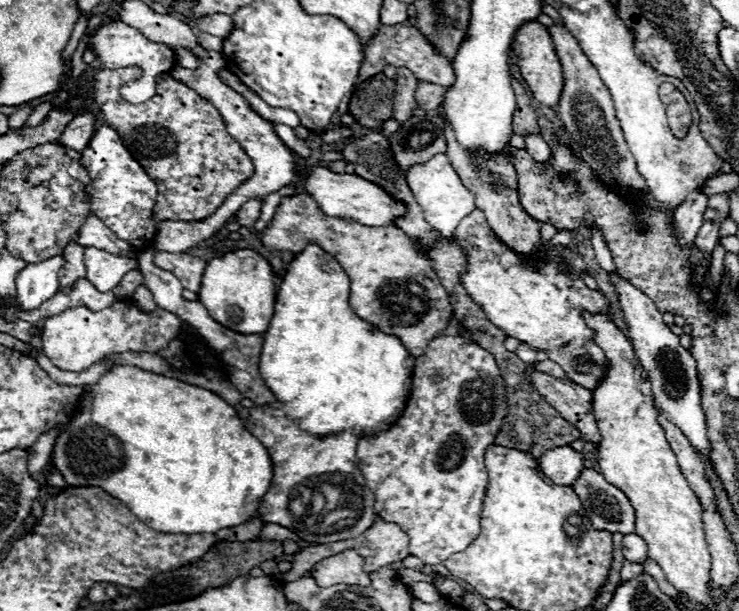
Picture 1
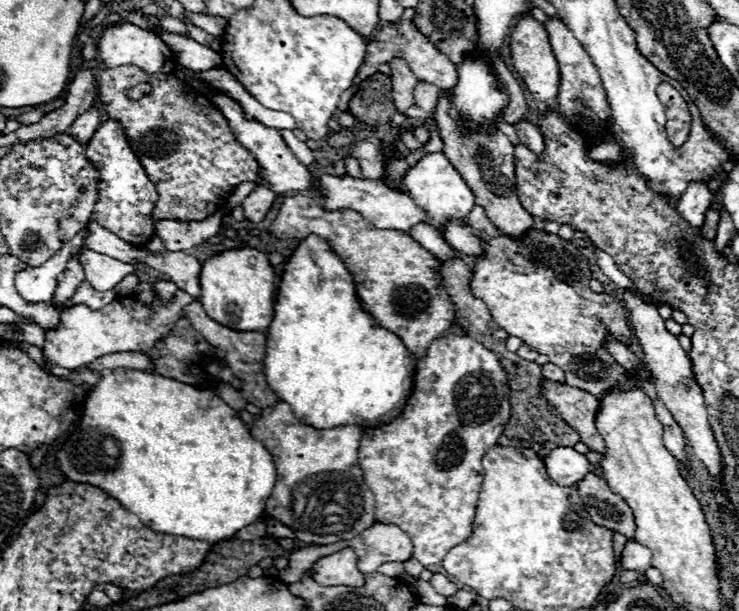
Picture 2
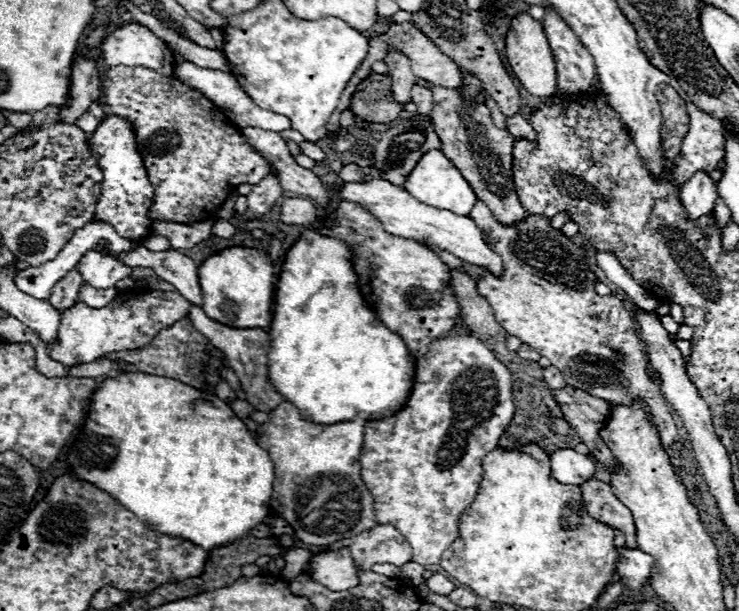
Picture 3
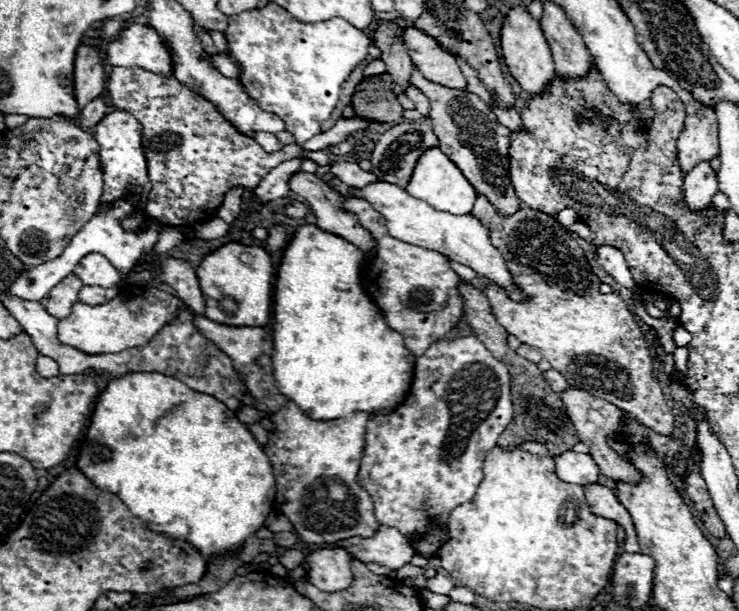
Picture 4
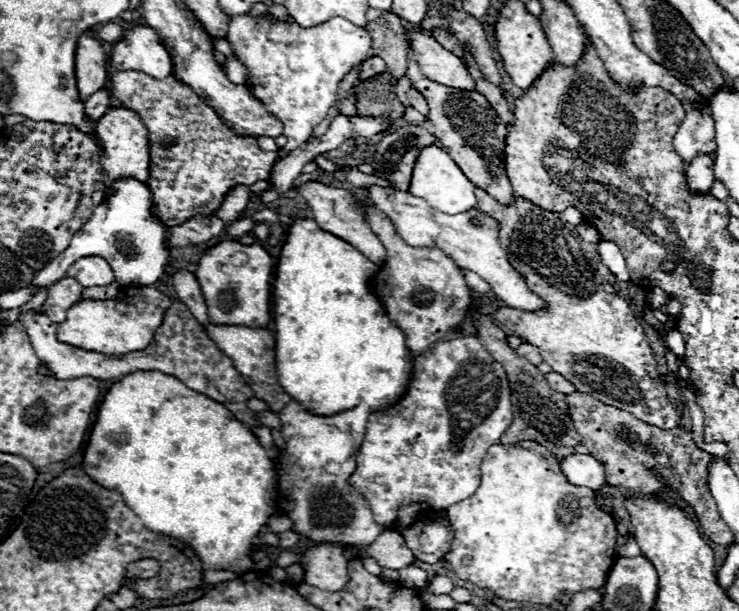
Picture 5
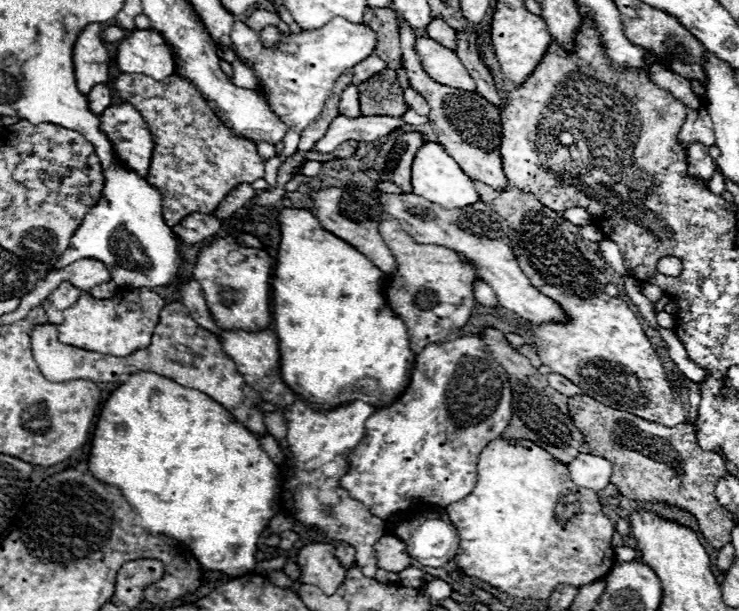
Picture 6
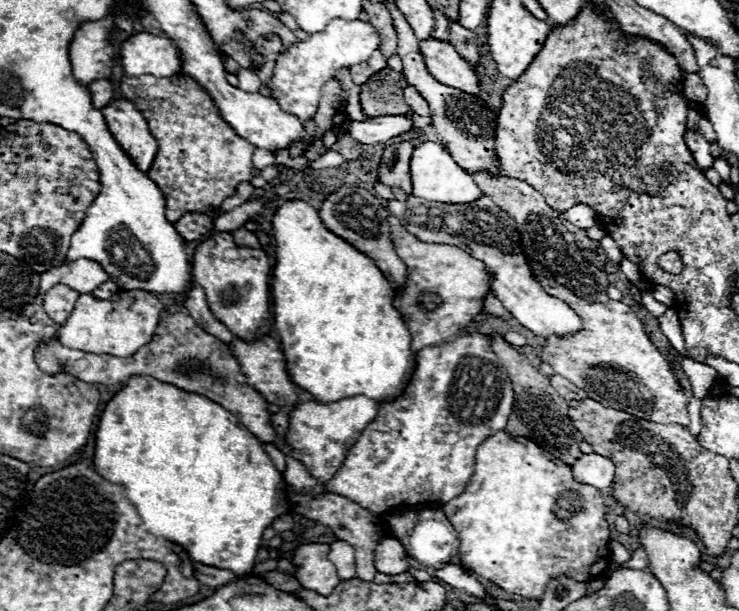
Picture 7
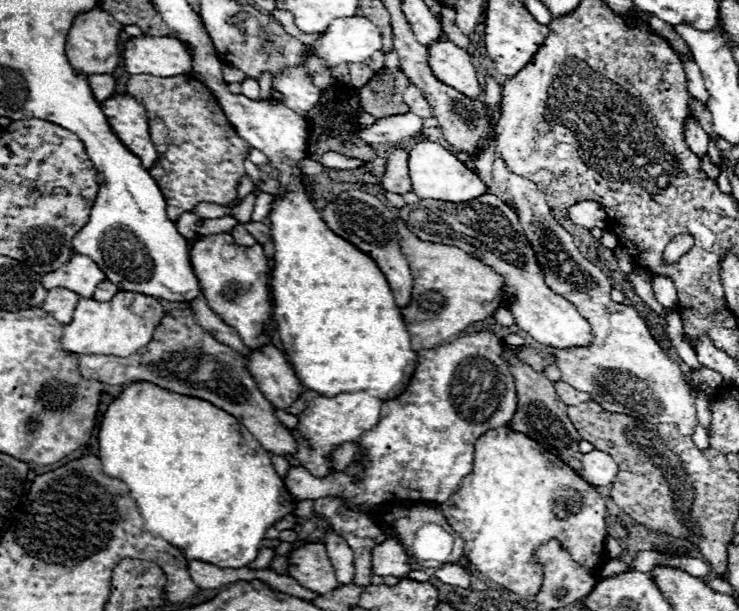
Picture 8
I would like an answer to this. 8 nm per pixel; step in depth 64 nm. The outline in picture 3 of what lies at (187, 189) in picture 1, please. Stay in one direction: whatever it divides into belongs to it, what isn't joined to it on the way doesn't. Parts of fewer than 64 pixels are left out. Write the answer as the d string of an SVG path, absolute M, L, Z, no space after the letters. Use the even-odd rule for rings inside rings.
M112 66L102 78L102 96L112 114L134 120L138 150L148 170L148 180L154 186L154 204L148 212L152 220L174 224L208 220L238 184L254 186L272 170L270 162L240 136L238 128L214 102L206 100L200 92L190 90L176 76L154 74L152 70L142 67Z

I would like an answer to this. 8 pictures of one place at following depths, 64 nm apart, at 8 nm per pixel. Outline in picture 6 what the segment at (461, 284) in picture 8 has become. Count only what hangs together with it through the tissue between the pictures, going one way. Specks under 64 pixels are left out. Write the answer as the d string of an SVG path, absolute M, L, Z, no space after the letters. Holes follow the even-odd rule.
M382 214L382 222L378 226L386 238L386 244L394 252L394 258L398 258L398 274L392 280L386 280L386 300L406 324L410 334L410 350L418 354L428 344L440 342L458 328L466 326L476 304L474 280L478 278L478 272L462 254L446 246L416 244L390 214Z

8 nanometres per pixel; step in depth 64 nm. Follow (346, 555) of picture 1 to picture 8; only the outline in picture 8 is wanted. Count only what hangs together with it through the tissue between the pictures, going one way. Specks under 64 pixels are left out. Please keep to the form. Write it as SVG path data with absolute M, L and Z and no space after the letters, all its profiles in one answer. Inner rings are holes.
M304 544L288 554L288 572L300 586L326 594L338 588L334 568L328 560L324 544Z

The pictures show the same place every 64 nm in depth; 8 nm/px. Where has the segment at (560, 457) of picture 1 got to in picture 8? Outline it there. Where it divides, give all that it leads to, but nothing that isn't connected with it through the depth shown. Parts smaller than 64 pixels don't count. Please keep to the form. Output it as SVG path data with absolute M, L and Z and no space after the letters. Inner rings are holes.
M592 450L582 456L582 470L584 470L584 478L590 480L592 484L608 486L614 482L616 474L618 474L618 464L614 462L614 458L610 454Z

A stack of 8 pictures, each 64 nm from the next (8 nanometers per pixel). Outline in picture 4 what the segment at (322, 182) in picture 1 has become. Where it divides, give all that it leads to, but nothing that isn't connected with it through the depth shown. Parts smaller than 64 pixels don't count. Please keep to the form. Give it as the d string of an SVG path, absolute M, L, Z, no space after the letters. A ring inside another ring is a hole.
M374 182L374 184L368 184L366 188L354 188L352 196L368 200L374 206L374 210L378 210L386 218L388 230L394 238L400 238L402 242L422 246L428 250L438 250L446 258L472 268L482 278L504 288L504 292L510 300L514 300L514 302L526 300L526 294L518 286L514 286L512 274L508 270L504 256L490 242L490 228L486 224L482 224L480 218L476 218L474 214L454 216L454 214L434 210L430 204L426 204L418 198L412 198L406 190L402 190L398 186L390 186L388 182Z

